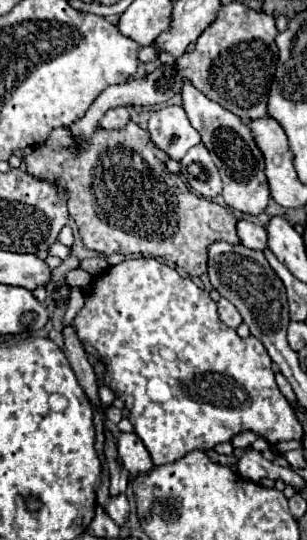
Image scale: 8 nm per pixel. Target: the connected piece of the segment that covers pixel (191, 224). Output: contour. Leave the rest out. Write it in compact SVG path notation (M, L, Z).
M129 121L123 129L97 129L91 135L85 151L77 151L77 139L69 127L57 127L41 147L33 147L27 151L25 165L27 171L37 179L53 183L57 183L59 179L59 183L67 189L69 215L75 219L85 247L103 255L133 253L171 261L183 267L191 277L199 277L207 273L209 245L213 245L215 241L227 241L231 245L241 243L237 237L237 219L225 207L191 193L187 183L179 175L167 171L167 159L169 157L153 145L149 133L137 123Z

